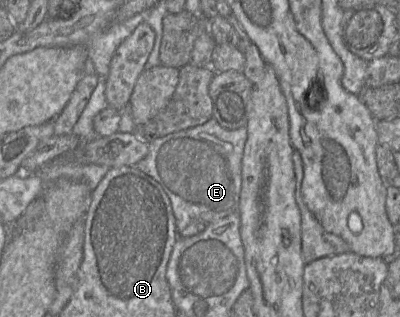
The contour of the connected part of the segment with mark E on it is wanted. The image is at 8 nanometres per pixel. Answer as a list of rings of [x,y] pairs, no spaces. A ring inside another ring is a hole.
[[[212,117],[202,125],[158,137],[149,143],[148,154],[135,167],[156,180],[168,195],[178,235],[193,222],[209,224],[238,212],[242,185],[242,158],[246,141],[246,127],[228,130]]]

